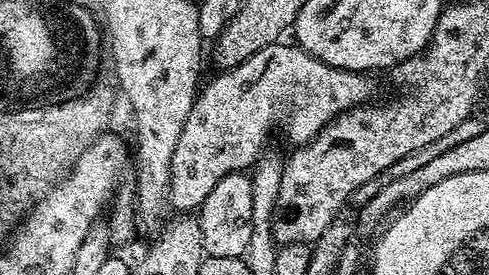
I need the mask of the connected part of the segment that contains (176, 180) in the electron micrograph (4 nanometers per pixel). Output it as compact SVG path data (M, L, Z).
M285 42L259 49L255 57L222 70L197 91L169 166L172 206L192 212L225 175L252 168L266 150L265 142L276 123L281 122L293 145L310 143L335 117L372 100L373 83L368 74L335 69Z

